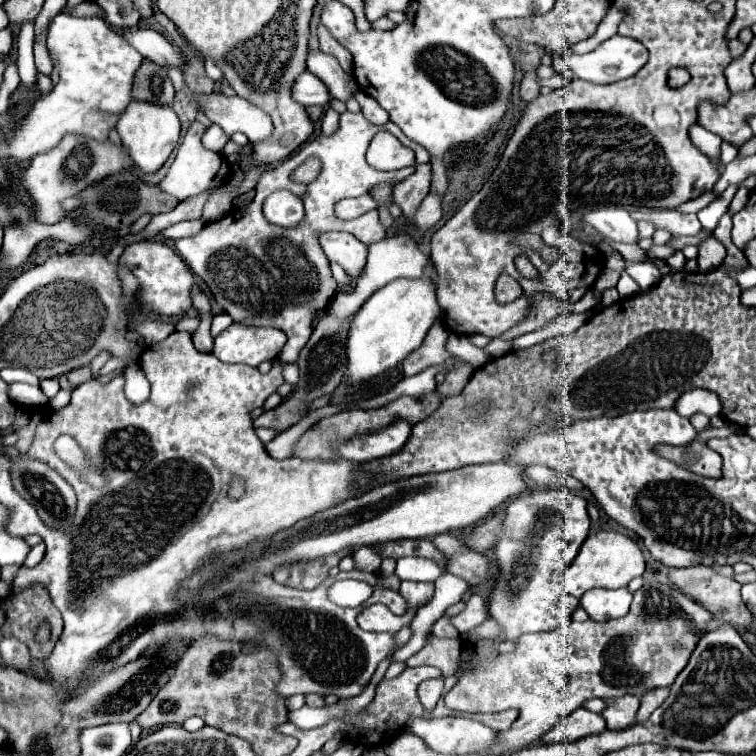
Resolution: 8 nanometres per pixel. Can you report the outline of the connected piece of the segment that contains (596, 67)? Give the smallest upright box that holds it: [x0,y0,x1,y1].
[567,35,647,83]

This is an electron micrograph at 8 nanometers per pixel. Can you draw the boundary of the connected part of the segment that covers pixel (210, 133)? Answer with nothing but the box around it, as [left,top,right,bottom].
[203,125,229,151]

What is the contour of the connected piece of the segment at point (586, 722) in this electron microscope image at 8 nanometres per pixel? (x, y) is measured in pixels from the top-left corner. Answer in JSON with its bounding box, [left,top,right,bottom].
[541,709,607,743]

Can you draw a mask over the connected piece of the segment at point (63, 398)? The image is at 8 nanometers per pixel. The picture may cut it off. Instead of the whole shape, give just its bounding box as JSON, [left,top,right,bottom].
[47,389,71,411]

